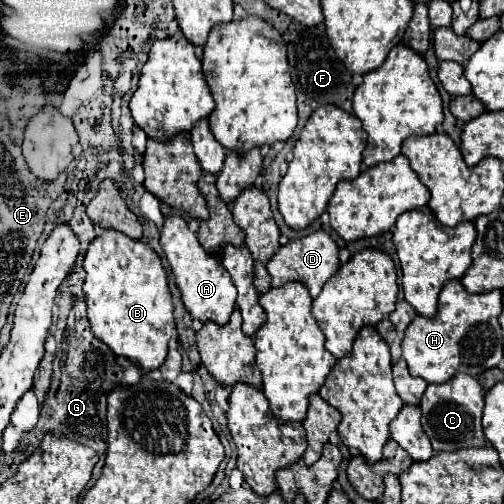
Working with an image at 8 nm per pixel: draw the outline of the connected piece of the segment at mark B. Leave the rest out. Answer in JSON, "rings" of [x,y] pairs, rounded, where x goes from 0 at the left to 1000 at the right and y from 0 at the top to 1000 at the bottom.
{"rings":[[[214,452],[179,480],[167,536],[167,583],[187,667],[214,683],[230,706],[250,706],[286,738],[313,730],[329,714],[333,675],[345,667],[345,603],[317,508],[290,480],[258,476],[250,464]]]}

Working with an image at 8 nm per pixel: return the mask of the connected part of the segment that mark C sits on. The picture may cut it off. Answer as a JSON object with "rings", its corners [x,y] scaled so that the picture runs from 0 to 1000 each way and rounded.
{"rings":[[[913,738],[901,754],[885,762],[849,762],[837,794],[837,849],[849,861],[857,889],[865,897],[901,897],[909,889],[960,885],[964,869],[956,857],[956,810],[960,810],[960,774],[940,746]]]}

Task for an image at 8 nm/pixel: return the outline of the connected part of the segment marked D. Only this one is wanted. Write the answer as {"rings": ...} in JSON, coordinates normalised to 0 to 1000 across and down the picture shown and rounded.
{"rings":[[[627,456],[611,468],[575,476],[571,484],[556,488],[552,500],[532,520],[532,540],[540,548],[540,567],[560,567],[579,556],[595,556],[615,575],[619,591],[627,591],[643,567],[643,560],[675,532],[671,516],[671,488],[647,456]]]}

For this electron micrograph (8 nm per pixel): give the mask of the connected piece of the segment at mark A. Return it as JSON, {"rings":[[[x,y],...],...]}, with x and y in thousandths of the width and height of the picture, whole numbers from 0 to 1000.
{"rings":[[[333,429],[325,437],[317,484],[349,548],[349,563],[361,579],[361,599],[373,611],[377,627],[393,631],[397,639],[425,635],[429,643],[444,643],[464,615],[468,571],[456,556],[456,544],[440,532],[437,512],[401,492],[393,468],[373,452],[373,440],[361,429]]]}

